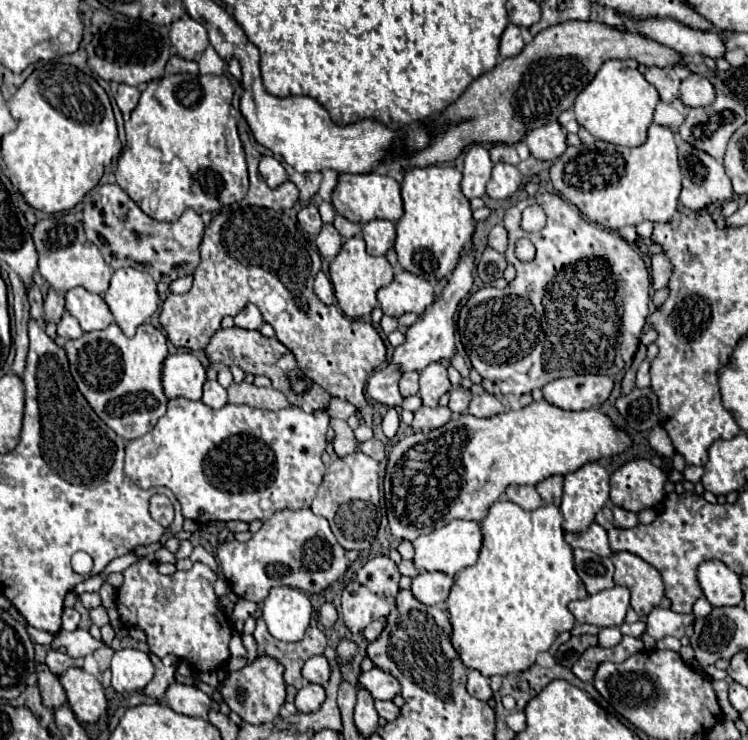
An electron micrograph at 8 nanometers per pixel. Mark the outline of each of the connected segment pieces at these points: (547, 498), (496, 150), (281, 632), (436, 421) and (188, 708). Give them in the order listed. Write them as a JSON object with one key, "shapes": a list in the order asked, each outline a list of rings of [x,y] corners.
{"shapes":[[[[552,475],[552,477],[544,479],[544,481],[540,481],[536,485],[536,491],[544,499],[544,503],[552,503],[552,505],[560,507],[560,499],[562,499],[562,475]]],[[[494,145],[490,149],[490,159],[494,163],[510,163],[510,165],[518,165],[520,157],[514,149],[514,145]]],[[[272,587],[264,599],[262,619],[266,621],[270,635],[280,641],[300,641],[310,625],[310,615],[310,599],[294,587]]],[[[420,407],[418,411],[414,411],[414,421],[412,421],[412,429],[436,429],[442,427],[444,423],[450,421],[450,409],[448,407]]],[[[172,683],[166,689],[166,703],[172,711],[182,713],[182,715],[190,715],[190,717],[206,717],[210,711],[210,697],[200,691],[198,687],[190,687],[190,685],[180,685],[180,683]]]]}

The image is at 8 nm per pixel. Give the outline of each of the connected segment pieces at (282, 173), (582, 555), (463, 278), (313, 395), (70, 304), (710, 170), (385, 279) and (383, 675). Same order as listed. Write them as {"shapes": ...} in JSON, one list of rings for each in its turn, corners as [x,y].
{"shapes":[[[[270,155],[262,157],[262,161],[260,161],[260,165],[258,165],[258,171],[260,171],[260,175],[264,177],[266,185],[272,187],[272,189],[278,187],[280,183],[284,183],[284,181],[288,179],[288,173],[286,173],[286,169],[282,167],[282,163],[280,163],[276,157],[270,157]]],[[[574,549],[574,567],[590,595],[610,589],[614,585],[614,565],[610,557],[600,557],[586,549]]],[[[468,247],[468,249],[464,249],[464,253],[462,253],[462,257],[460,257],[460,261],[456,265],[456,269],[448,277],[448,283],[442,289],[442,293],[434,299],[434,303],[424,313],[420,313],[418,321],[408,327],[408,331],[404,333],[406,341],[392,351],[390,363],[396,363],[398,369],[400,369],[400,373],[422,371],[432,361],[450,359],[454,355],[454,351],[456,351],[456,347],[454,347],[454,313],[458,309],[460,299],[466,297],[468,291],[470,291],[470,287],[472,287],[472,281],[474,281],[472,279],[472,271],[474,271],[474,249]]],[[[312,383],[312,391],[308,391],[308,395],[288,395],[288,401],[304,411],[316,411],[316,409],[326,409],[330,395],[320,385]]],[[[74,287],[66,293],[66,311],[78,319],[84,331],[104,329],[114,321],[104,299],[88,293],[84,287]]],[[[678,139],[678,159],[684,175],[680,193],[680,203],[684,207],[700,211],[716,201],[722,203],[732,197],[732,185],[724,165],[706,151]]],[[[360,235],[346,239],[342,243],[340,253],[334,257],[334,261],[330,263],[330,283],[334,287],[334,295],[336,301],[340,305],[340,309],[354,319],[368,319],[370,311],[378,305],[376,299],[376,291],[384,285],[388,285],[394,279],[392,273],[392,265],[388,263],[386,257],[372,257],[366,253],[366,243]]],[[[372,667],[366,673],[360,673],[358,683],[370,691],[372,699],[382,699],[382,701],[390,701],[400,693],[400,683],[388,675],[386,671],[380,671],[378,667]]]]}

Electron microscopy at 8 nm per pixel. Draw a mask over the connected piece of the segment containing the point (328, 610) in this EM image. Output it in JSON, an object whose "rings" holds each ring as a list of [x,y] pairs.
{"rings":[[[324,603],[320,609],[320,623],[324,625],[324,629],[330,629],[338,619],[338,611],[332,603]]]}

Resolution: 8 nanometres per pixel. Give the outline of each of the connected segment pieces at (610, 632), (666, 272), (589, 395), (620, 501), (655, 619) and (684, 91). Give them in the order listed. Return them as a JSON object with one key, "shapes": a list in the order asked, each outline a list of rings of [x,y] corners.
{"shapes":[[[[608,627],[608,629],[600,629],[598,639],[600,639],[602,647],[614,647],[614,645],[618,645],[622,641],[622,633],[620,633],[618,627],[612,627],[612,629]]],[[[658,253],[658,255],[652,255],[652,263],[650,263],[652,271],[652,287],[658,291],[658,289],[664,289],[668,285],[668,279],[672,275],[672,265],[668,263],[668,259],[664,259],[664,253]]],[[[574,375],[546,383],[544,399],[566,411],[584,411],[600,407],[612,393],[614,381],[606,375]]],[[[634,459],[622,465],[610,477],[610,501],[632,513],[656,507],[664,499],[668,475],[646,459]]],[[[656,607],[648,617],[646,617],[646,633],[650,637],[654,637],[656,641],[672,635],[682,639],[686,625],[692,621],[690,615],[682,615],[682,613],[674,613],[672,609],[664,609],[664,607]]],[[[690,75],[682,81],[680,99],[688,107],[704,107],[714,103],[714,87],[702,75]]]]}

